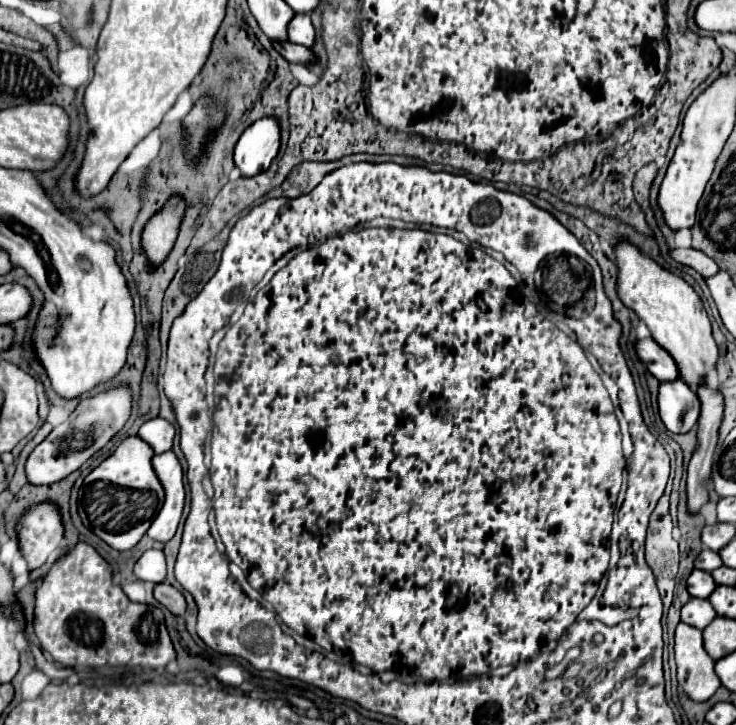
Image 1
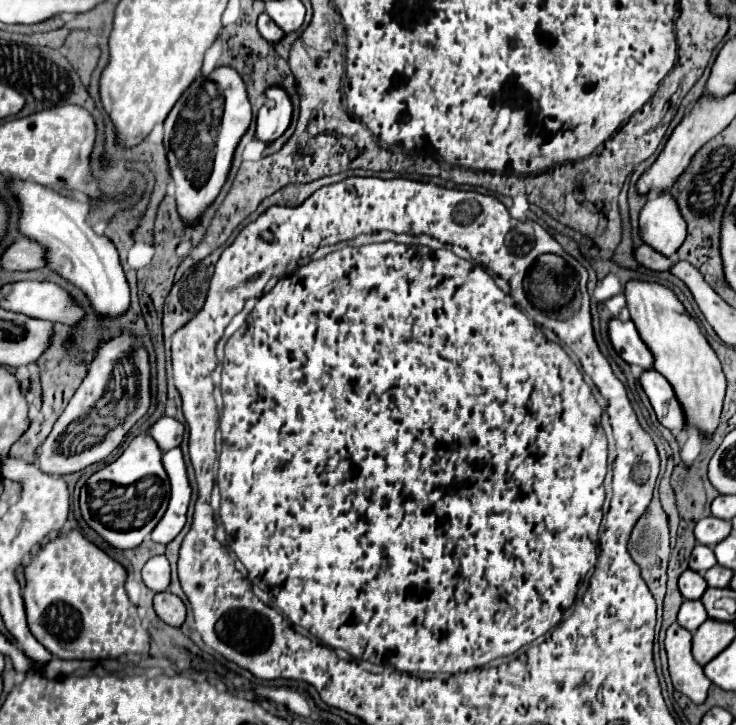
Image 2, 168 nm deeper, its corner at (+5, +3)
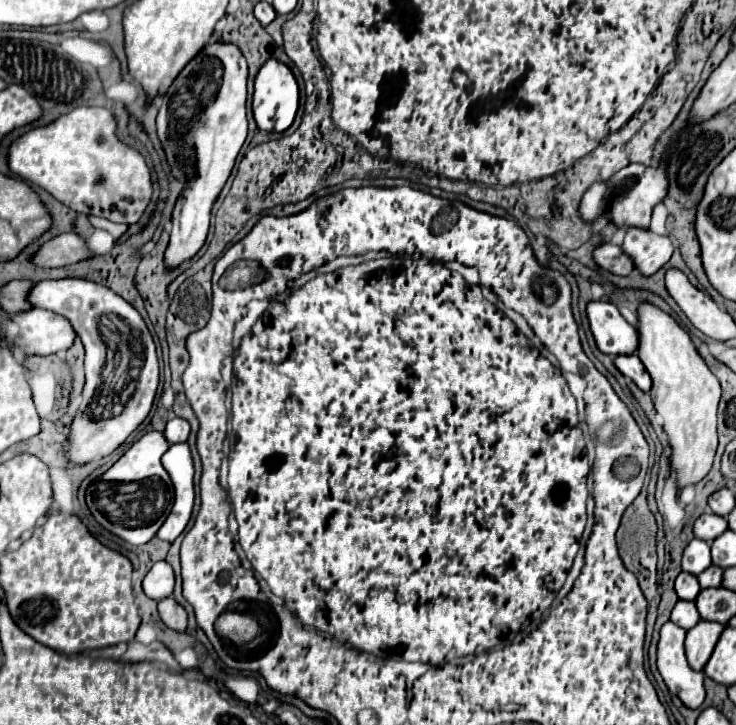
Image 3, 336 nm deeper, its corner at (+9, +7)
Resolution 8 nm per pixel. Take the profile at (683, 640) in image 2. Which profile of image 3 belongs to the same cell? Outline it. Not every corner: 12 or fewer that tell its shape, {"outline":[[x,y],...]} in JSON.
{"outline":[[666,622],[658,672],[684,706],[704,702],[704,674],[684,654],[686,630]]}

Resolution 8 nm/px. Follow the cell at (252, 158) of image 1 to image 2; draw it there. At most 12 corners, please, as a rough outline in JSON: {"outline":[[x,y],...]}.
{"outline":[[280,86],[266,90],[274,106],[256,116],[256,138],[272,142],[292,122],[292,100]]}

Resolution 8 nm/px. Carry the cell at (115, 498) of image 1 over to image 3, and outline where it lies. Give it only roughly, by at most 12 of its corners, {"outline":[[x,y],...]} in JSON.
{"outline":[[148,432],[86,490],[94,520],[142,546],[174,502]]}

